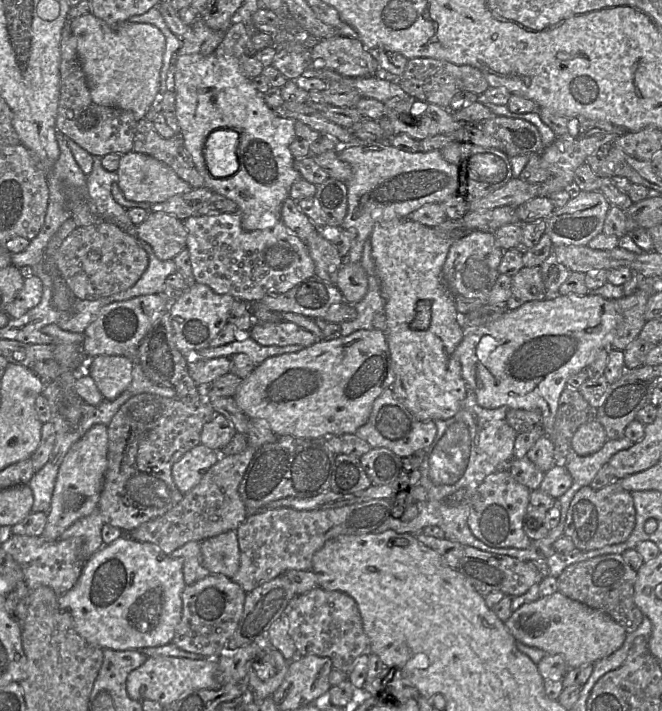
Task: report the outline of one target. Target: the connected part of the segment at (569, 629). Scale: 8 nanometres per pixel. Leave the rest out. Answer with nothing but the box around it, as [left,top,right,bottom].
[504,591,627,669]

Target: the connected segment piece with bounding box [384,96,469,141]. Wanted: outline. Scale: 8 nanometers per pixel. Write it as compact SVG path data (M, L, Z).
M413 96L393 97L384 103L385 115L390 120L396 134L405 133L421 141L427 137L452 134L467 122L455 120L449 109L425 102L427 108L421 115L412 115L410 109L414 102L424 102Z

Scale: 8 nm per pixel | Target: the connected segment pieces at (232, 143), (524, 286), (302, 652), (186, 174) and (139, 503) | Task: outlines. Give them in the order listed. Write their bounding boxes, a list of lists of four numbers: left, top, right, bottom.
[[204,130,239,178],[506,266,546,310],[288,587,371,673],[133,119,204,189],[98,393,216,533]]

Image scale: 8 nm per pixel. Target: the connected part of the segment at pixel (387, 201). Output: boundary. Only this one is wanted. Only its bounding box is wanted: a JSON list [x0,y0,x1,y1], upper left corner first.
[336,139,457,264]

